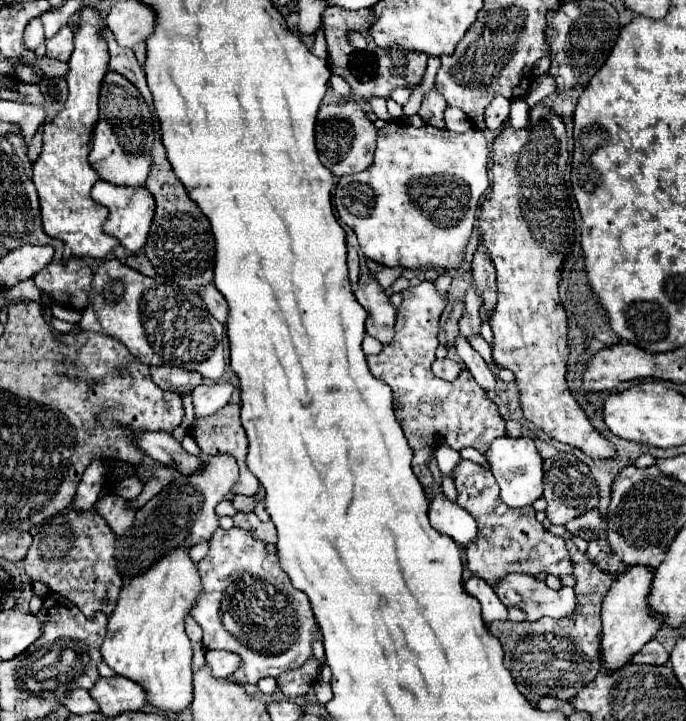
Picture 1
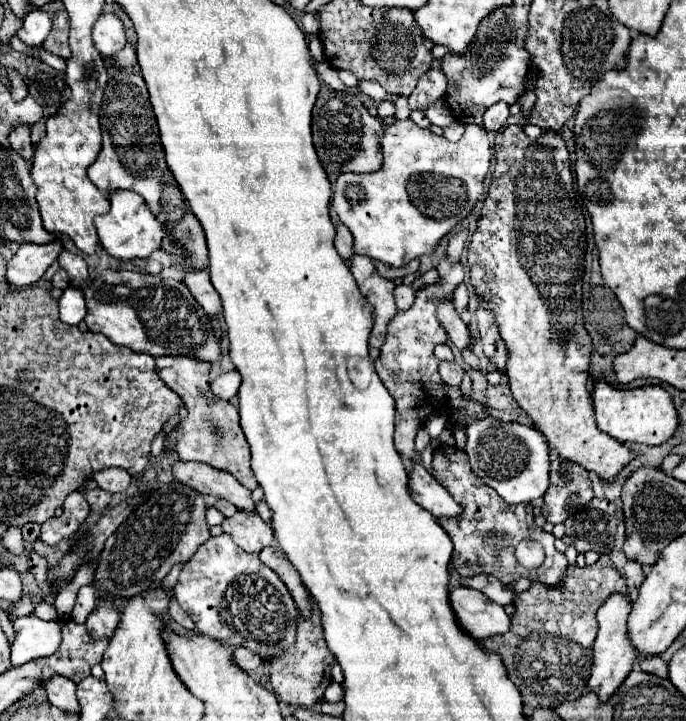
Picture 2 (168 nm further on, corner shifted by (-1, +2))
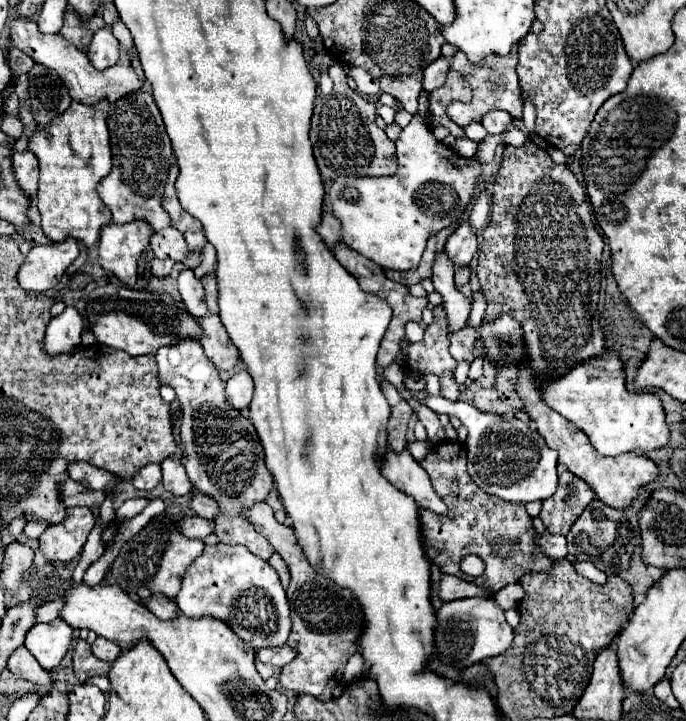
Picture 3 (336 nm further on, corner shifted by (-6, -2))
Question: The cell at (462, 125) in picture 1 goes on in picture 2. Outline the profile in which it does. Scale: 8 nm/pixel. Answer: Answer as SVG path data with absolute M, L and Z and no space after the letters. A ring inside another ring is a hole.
M440 98L440 100L436 100L436 102L432 102L426 110L424 110L424 114L426 114L426 118L432 122L432 124L436 124L436 126L440 126L440 128L446 128L450 122L454 122L454 116L452 116L452 112L450 112L450 106Z

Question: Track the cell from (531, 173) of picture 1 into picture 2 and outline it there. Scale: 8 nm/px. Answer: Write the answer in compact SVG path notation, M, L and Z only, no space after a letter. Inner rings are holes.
M504 128L496 134L494 154L500 172L494 172L492 176L478 228L468 246L470 282L476 296L482 298L484 306L496 316L496 326L508 348L506 376L510 380L512 396L520 408L532 418L534 426L562 458L584 466L602 480L614 482L618 472L638 454L598 430L592 400L586 390L592 354L592 338L588 336L582 318L586 218L582 196L574 190L566 144L556 132L544 132L542 138L530 140L522 136L522 128Z

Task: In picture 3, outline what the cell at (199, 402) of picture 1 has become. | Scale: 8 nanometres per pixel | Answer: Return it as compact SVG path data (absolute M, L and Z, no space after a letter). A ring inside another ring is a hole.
M241 370L227 380L225 396L227 396L229 404L237 410L243 410L249 406L251 396L253 396L253 380L247 370Z

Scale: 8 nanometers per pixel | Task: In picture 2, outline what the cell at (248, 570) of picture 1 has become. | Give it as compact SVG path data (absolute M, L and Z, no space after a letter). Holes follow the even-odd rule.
M228 534L210 538L206 544L194 552L194 556L184 564L178 582L174 586L174 596L182 610L192 618L196 630L222 640L228 646L244 646L252 652L258 652L264 658L272 658L294 644L296 638L296 604L286 590L284 582L274 570L264 566L258 554L244 552Z

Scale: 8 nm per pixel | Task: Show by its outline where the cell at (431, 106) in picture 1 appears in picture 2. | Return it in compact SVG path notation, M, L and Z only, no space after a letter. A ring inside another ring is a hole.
M440 68L428 70L420 80L414 92L408 96L408 108L410 110L426 110L434 100L442 98L446 94L448 80Z

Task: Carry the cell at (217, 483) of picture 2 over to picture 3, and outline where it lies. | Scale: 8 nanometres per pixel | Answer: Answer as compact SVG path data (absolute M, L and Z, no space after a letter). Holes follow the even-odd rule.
M255 502L253 506L245 508L241 514L249 522L253 522L253 526L259 534L263 534L269 540L269 544L285 560L285 564L289 566L289 572L291 572L291 586L287 590L287 598L289 598L289 606L291 606L293 630L289 634L287 644L291 648L295 648L297 656L293 662L283 666L279 684L281 684L281 688L291 690L295 694L311 694L321 702L333 700L331 692L341 682L347 660L357 652L355 640L361 632L363 612L359 612L351 592L343 592L341 588L335 588L335 584L331 584L329 580L319 576L307 564L301 548L297 546L297 540L295 540L291 528L275 520L273 510L267 502L259 502L259 504Z

